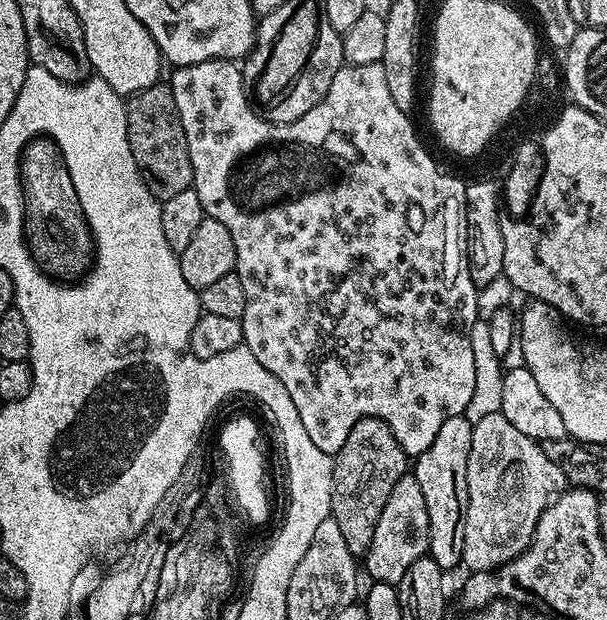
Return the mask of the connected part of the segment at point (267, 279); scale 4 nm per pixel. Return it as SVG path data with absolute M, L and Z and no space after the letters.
M204 61L179 65L172 70L173 94L179 119L183 123L183 135L187 135L187 151L191 155L193 184L191 188L199 195L206 217L219 219L235 243L235 270L243 291L247 291L247 307L241 316L243 327L243 345L283 383L287 395L295 403L299 423L307 431L307 436L315 442L319 451L335 455L347 443L351 427L364 417L378 417L399 439L403 451L410 458L431 447L439 427L447 419L464 414L467 403L471 403L471 394L475 392L475 354L471 352L469 328L479 320L477 313L477 293L479 287L471 283L465 258L465 187L466 182L444 173L437 161L425 150L417 129L413 126L413 117L399 111L391 91L387 91L385 67L379 65L347 65L331 79L327 95L307 115L291 123L275 123L265 120L264 116L251 104L245 84L241 82L241 69L233 61Z

